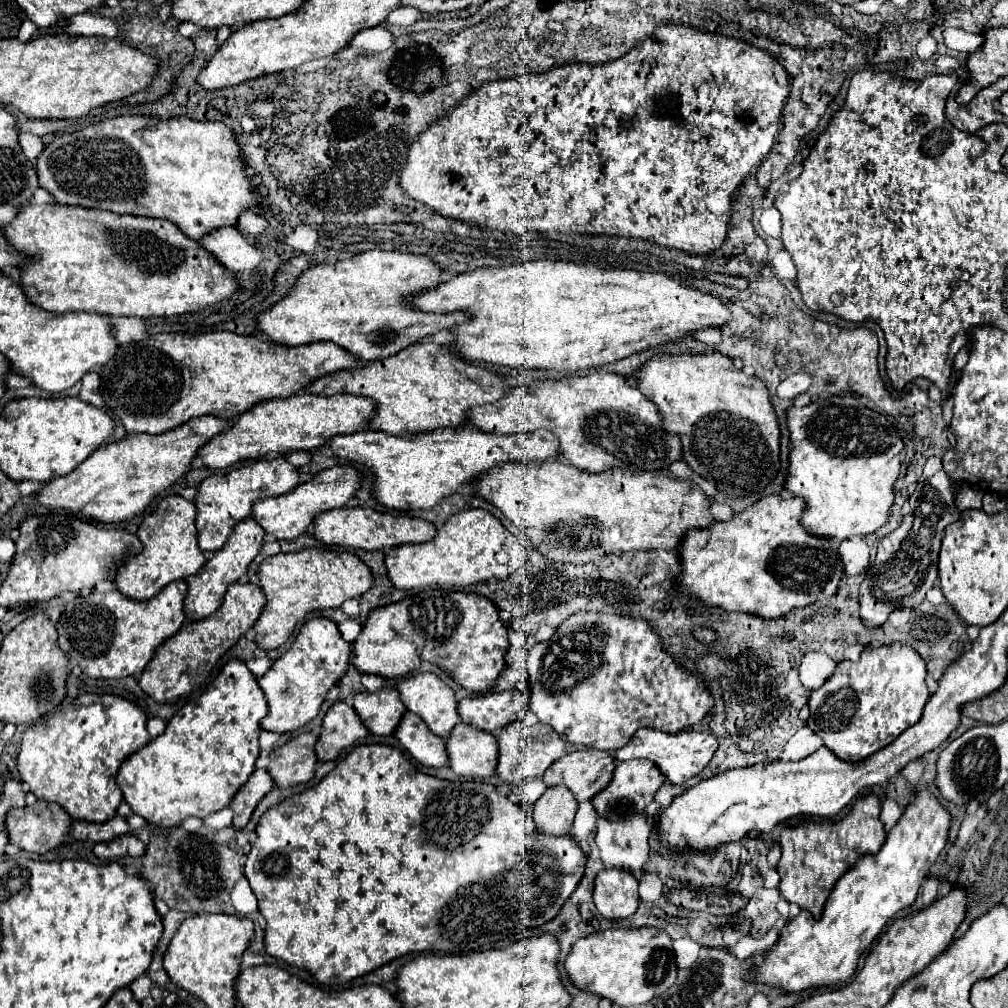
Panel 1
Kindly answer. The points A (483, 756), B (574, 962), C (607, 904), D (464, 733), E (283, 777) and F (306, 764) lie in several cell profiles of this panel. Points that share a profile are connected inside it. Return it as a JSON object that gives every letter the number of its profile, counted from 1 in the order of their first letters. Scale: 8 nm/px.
{"A":1,"B":2,"C":3,"D":1,"E":4,"F":4}

